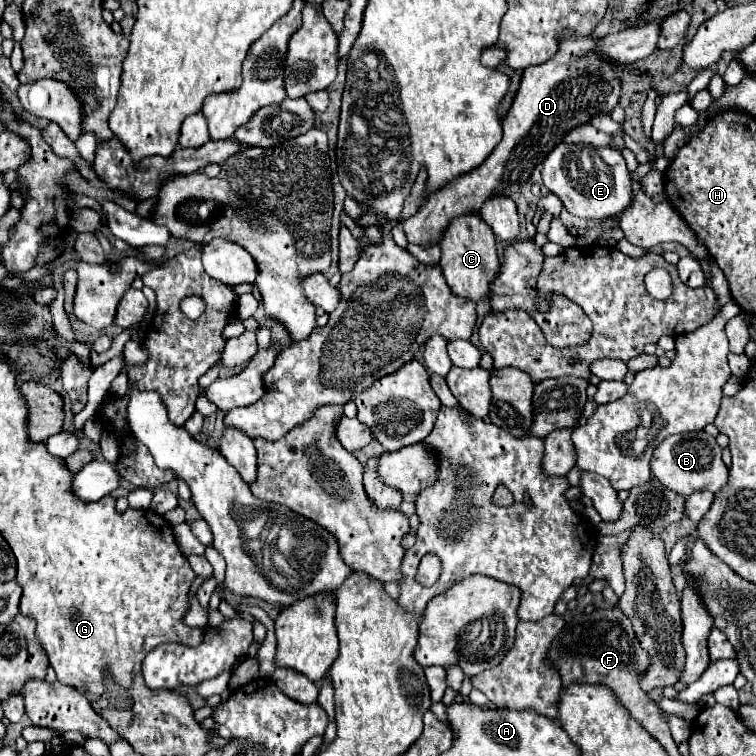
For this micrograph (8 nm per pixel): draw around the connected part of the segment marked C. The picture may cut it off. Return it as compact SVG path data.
M461 215L453 219L449 229L445 231L441 243L441 259L439 267L447 279L451 291L459 297L471 299L475 303L489 299L489 285L499 275L499 257L495 247L495 235L491 227L479 215Z

